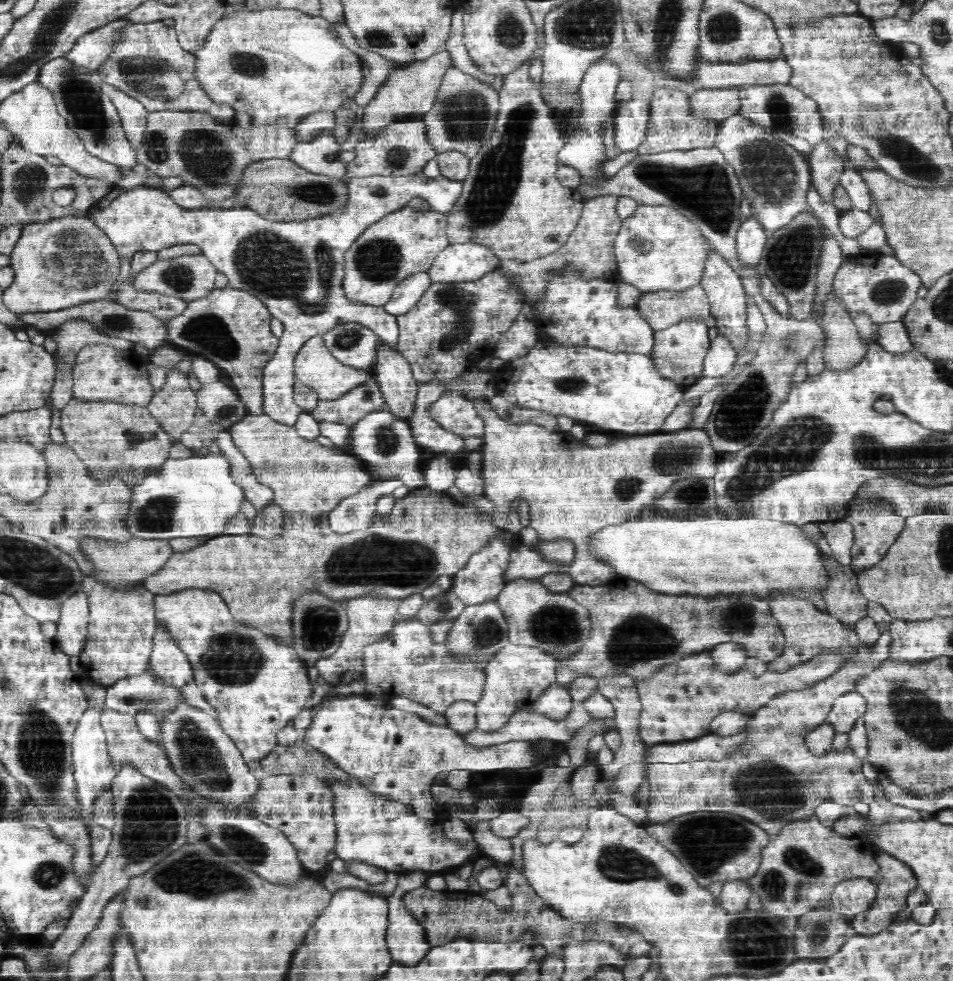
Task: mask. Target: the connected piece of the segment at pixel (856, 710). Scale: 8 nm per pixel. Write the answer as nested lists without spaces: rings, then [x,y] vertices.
[[[852,689],[852,692],[846,692],[835,701],[827,723],[832,724],[836,732],[850,732],[854,722],[865,713],[866,707],[867,701],[863,694],[858,689]]]

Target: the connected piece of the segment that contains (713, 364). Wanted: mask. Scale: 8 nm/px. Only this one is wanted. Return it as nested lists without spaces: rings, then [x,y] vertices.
[[[710,324],[709,336],[711,346],[705,355],[701,368],[704,378],[720,378],[726,376],[736,362],[738,351],[724,333],[720,333],[717,326]]]

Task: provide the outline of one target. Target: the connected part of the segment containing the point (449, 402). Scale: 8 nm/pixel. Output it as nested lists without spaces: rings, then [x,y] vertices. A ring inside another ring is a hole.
[[[448,394],[438,400],[432,413],[440,425],[465,439],[486,434],[486,419],[476,409],[476,403],[459,394]]]

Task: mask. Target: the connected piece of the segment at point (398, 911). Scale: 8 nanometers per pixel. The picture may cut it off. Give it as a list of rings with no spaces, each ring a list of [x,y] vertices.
[[[424,872],[399,874],[395,889],[388,896],[389,925],[386,940],[394,964],[416,965],[431,949],[424,929],[410,913],[404,901],[404,894],[421,885],[424,877]]]

